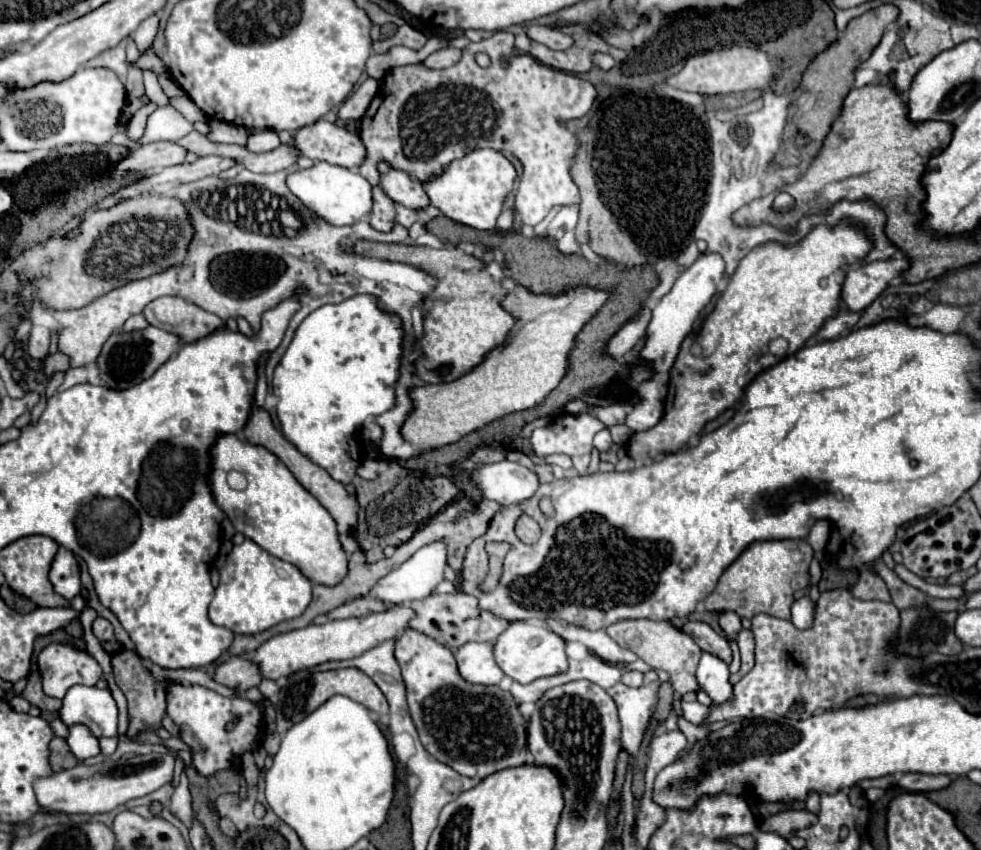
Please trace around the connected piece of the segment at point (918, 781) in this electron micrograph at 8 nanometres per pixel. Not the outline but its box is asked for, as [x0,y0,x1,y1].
[899,774,951,792]

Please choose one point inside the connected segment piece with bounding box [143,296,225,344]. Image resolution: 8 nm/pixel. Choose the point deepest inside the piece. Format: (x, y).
(191, 323)

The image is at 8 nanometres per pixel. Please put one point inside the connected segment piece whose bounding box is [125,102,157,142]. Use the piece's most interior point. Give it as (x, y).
(136, 126)

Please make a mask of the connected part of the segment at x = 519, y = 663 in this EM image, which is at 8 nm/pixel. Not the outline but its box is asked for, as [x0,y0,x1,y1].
[493,622,567,684]

